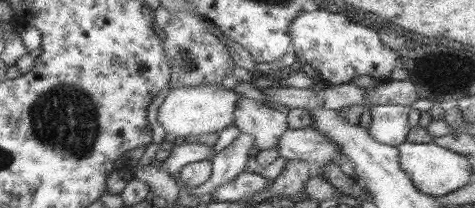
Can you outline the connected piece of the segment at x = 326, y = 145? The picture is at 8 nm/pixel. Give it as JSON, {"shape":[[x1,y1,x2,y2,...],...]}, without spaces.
{"shape":[[312,127,302,129,287,128,283,133,280,133,276,141,276,150,278,155,285,160,301,160,308,162,310,165,324,166,329,162,341,162,341,155,336,149,336,145,329,143,324,135,321,135]]}

